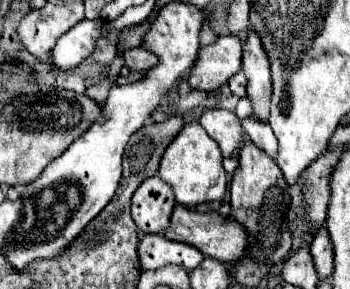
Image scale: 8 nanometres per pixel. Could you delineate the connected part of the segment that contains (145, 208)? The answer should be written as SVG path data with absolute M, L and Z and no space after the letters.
M152 175L136 189L132 197L134 223L144 233L164 233L164 227L168 227L168 215L172 213L174 205L176 199L172 199L168 185L158 175Z

